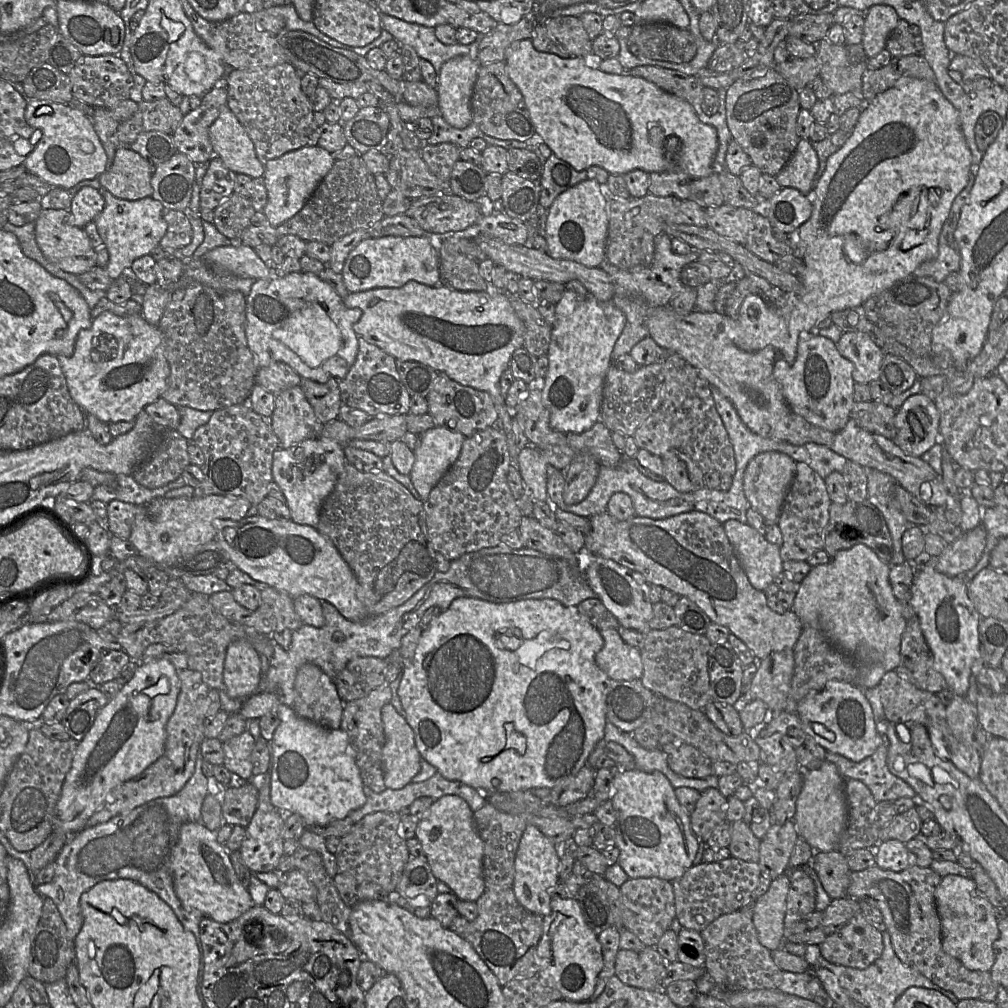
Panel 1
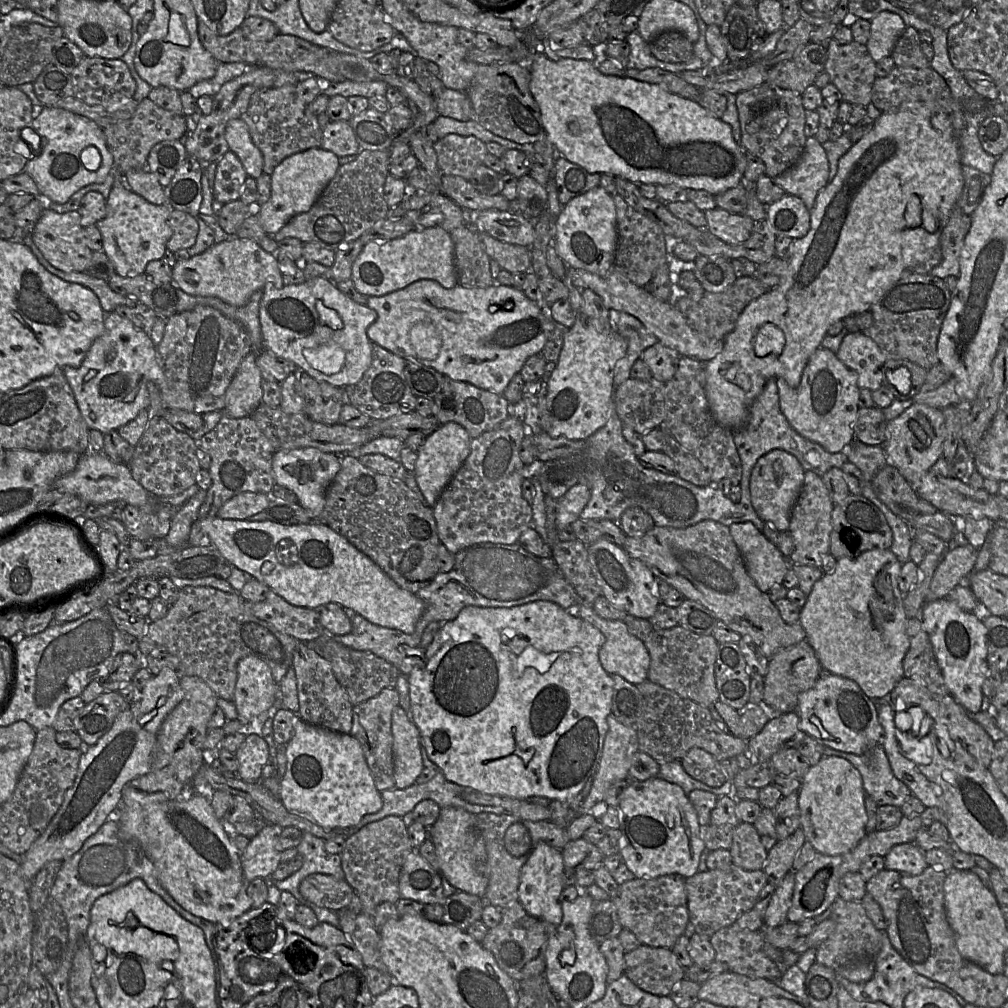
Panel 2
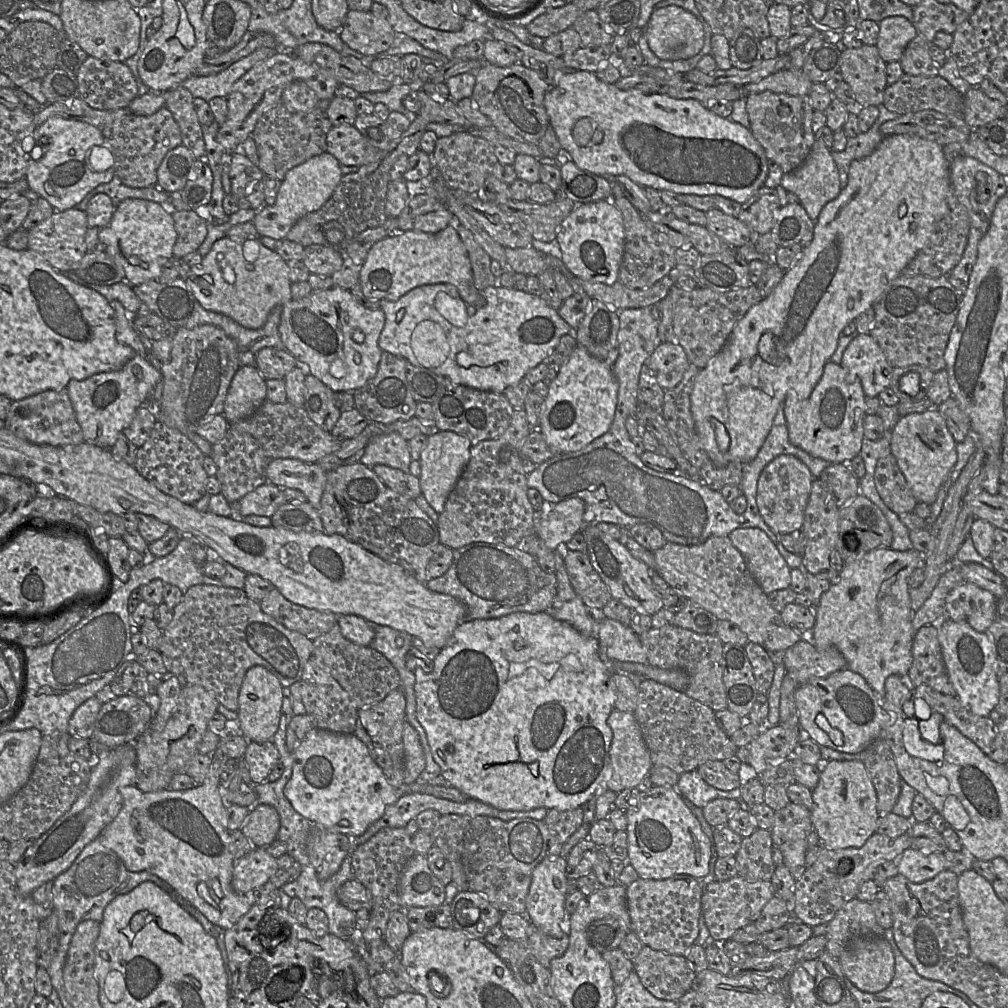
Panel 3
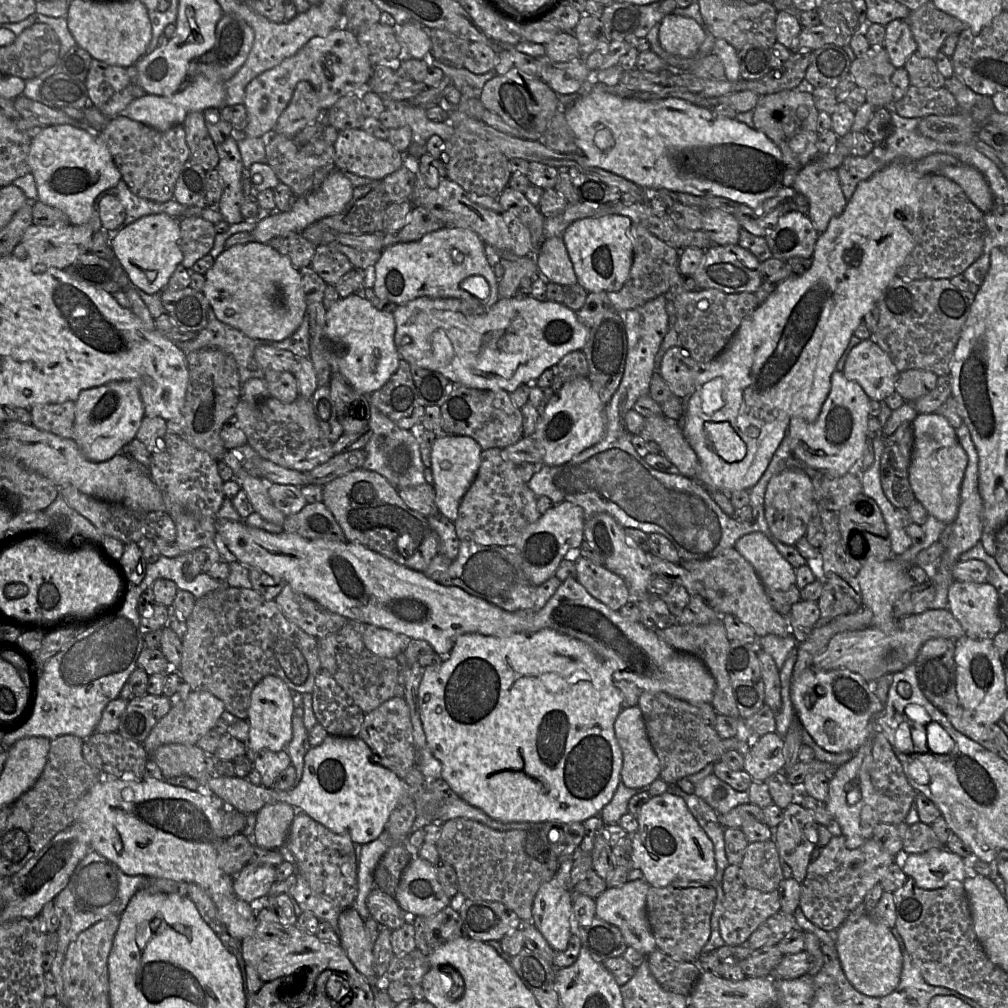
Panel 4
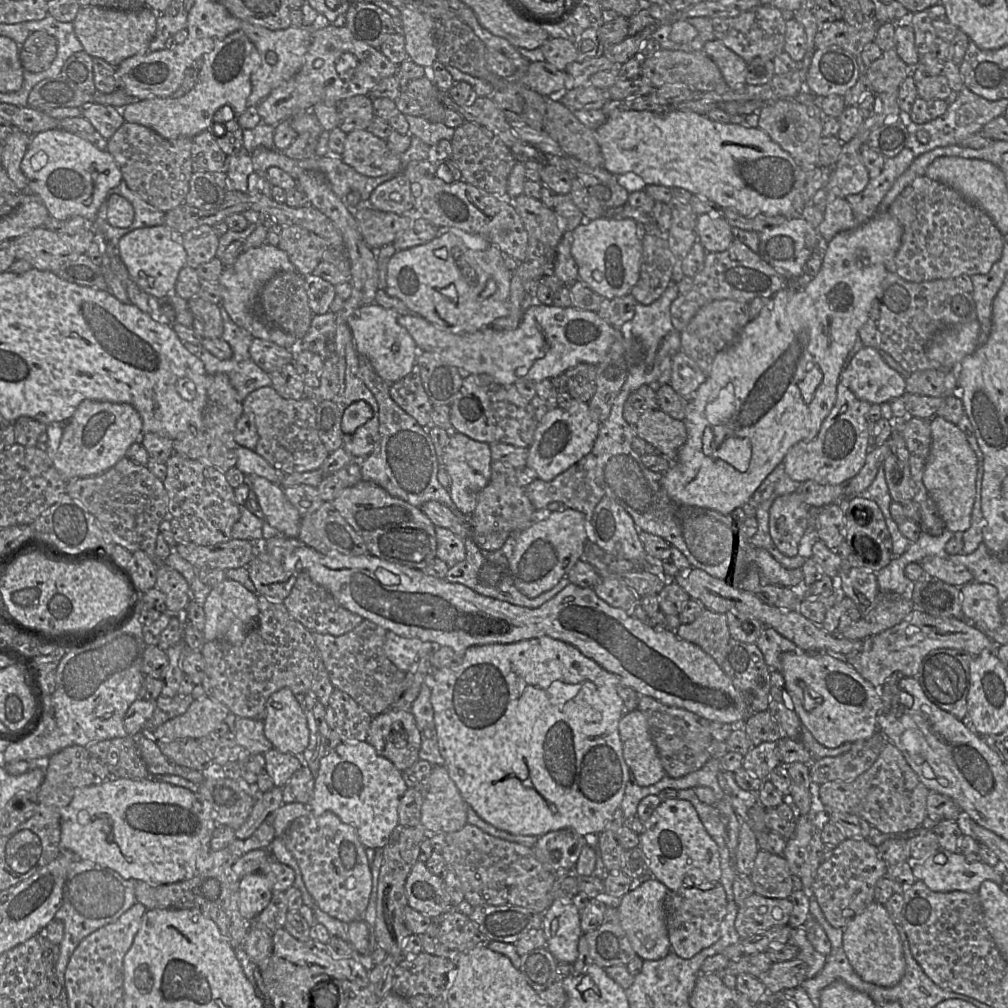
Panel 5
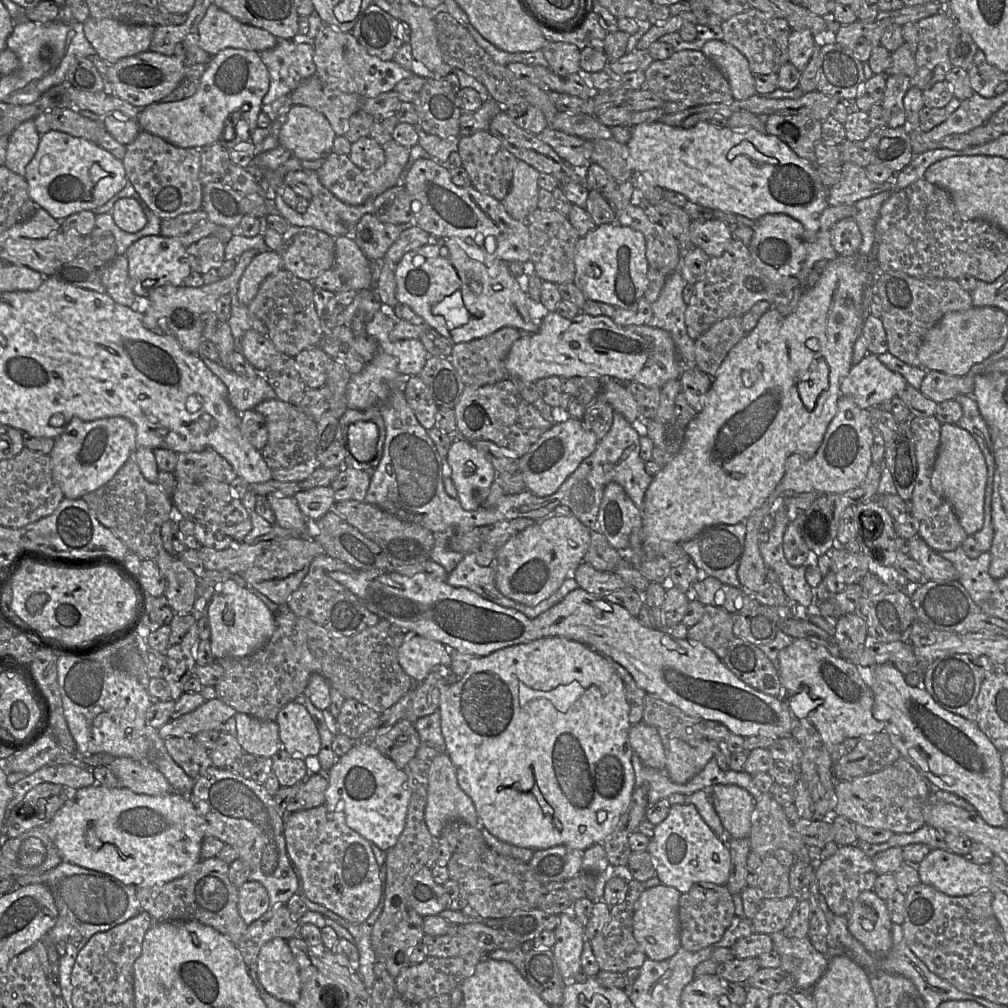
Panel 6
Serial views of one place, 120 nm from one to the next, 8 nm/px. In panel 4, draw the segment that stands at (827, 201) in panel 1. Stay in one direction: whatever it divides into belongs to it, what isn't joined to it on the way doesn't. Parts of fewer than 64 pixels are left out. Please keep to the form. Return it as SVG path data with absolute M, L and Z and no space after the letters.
M897 161L861 181L852 197L847 201L845 210L833 217L823 233L819 234L812 256L811 267L802 274L794 274L776 285L768 299L759 304L743 319L738 330L726 348L711 362L704 366L693 385L693 392L683 398L682 428L688 444L697 455L701 474L699 482L710 491L721 491L727 495L741 490L750 490L766 471L775 451L787 434L789 421L799 417L808 423L816 421L831 389L831 375L845 352L854 330L863 322L864 316L877 304L887 286L897 276L897 271L915 247L921 234L921 196L922 176L914 168L915 162Z

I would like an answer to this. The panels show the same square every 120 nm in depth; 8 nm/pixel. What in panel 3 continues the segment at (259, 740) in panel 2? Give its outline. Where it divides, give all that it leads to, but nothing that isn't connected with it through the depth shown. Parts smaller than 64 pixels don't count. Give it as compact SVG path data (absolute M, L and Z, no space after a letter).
M249 742L243 760L247 763L254 784L268 782L271 770L280 763L280 754L273 742Z

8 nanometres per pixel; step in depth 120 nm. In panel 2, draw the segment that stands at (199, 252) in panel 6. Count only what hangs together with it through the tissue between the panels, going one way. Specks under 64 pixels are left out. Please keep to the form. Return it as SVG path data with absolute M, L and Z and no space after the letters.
M174 209L170 212L169 224L172 228L172 236L167 242L168 250L171 252L188 250L195 244L199 232L197 217Z

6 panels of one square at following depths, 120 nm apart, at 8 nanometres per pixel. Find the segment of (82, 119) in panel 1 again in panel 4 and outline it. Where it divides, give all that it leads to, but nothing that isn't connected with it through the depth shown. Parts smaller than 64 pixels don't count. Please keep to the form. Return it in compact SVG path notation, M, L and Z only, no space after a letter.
M69 124L47 126L32 138L27 163L36 183L38 201L62 211L71 224L87 224L92 228L93 233L102 229L96 206L99 195L114 187L122 176L100 134L96 136L85 129Z

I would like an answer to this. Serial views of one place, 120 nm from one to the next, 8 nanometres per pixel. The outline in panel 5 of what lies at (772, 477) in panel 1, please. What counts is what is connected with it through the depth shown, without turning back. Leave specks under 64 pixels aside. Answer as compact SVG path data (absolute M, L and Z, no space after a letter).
M797 492L779 496L769 511L769 531L776 547L787 556L796 556L808 528L809 505Z

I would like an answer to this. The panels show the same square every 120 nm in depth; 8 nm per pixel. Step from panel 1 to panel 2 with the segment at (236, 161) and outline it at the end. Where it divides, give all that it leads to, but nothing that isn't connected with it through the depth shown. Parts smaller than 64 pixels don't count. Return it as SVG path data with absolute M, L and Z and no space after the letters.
M242 118L227 123L225 138L229 150L240 159L248 176L257 179L263 173L264 160L260 149L254 144L249 128Z

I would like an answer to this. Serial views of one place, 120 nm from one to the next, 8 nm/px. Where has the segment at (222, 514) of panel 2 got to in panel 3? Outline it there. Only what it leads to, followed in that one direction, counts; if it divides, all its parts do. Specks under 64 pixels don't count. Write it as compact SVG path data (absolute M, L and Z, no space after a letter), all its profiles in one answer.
M267 482L243 496L238 502L238 512L242 517L258 515L272 517L286 499L283 488Z

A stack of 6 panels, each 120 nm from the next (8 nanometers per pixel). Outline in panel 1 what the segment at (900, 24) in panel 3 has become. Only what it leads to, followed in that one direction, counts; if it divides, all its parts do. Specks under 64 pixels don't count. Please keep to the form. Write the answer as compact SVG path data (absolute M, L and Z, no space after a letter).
M873 5L865 11L862 46L866 58L872 58L886 48L886 41L900 18L888 5Z

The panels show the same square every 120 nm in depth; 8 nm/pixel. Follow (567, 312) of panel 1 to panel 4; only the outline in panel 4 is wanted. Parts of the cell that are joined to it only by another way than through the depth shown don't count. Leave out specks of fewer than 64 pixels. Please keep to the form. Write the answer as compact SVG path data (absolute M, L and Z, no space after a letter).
M588 377L565 383L548 402L532 435L541 453L542 464L559 466L596 444L604 435L604 408Z

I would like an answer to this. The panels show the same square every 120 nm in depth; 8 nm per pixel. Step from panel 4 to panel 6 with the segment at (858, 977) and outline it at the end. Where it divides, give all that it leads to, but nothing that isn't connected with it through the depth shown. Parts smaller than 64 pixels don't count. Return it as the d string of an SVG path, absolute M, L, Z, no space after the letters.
M874 890L862 892L846 917L849 932L870 954L876 957L885 957L888 954L892 947L892 921L886 901L879 898Z

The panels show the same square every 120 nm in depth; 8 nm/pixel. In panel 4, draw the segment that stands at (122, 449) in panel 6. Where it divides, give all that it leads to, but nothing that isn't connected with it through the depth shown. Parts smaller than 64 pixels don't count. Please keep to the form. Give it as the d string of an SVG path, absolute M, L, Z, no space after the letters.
M140 379L112 381L101 386L84 389L75 403L75 421L72 439L80 448L82 454L90 461L104 462L122 452L125 445L134 438L145 416L144 406L140 397Z

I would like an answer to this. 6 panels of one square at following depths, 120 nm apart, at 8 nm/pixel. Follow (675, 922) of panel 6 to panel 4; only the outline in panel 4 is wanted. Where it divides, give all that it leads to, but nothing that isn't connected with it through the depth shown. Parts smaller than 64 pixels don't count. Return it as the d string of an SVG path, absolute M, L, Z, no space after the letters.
M644 879L629 881L620 887L607 888L595 898L596 917L618 927L626 944L645 956L657 949L646 916L646 896L650 887Z

